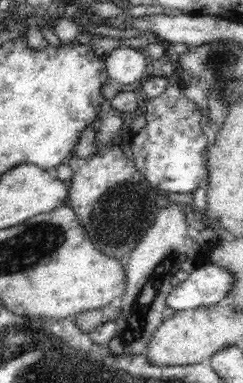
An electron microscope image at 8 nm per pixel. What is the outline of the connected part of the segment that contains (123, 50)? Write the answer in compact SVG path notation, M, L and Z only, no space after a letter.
M122 46L105 58L107 75L122 86L138 86L149 75L150 61L141 49Z

